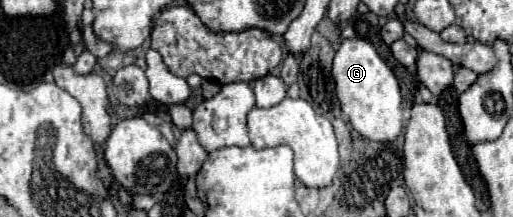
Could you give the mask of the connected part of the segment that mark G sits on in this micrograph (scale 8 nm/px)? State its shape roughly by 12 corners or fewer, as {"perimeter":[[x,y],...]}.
{"perimeter":[[345,39],[333,59],[353,129],[393,141],[401,91],[375,47]]}

